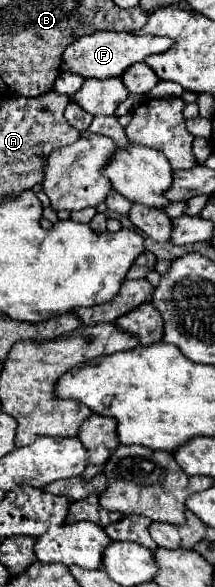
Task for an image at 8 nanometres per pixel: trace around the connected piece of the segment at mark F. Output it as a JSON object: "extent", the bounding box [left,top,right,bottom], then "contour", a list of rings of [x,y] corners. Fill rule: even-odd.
{"extent":[61,32,171,78],"contour":[[[93,32],[77,38],[73,44],[65,48],[61,70],[79,74],[81,78],[113,78],[113,76],[121,76],[131,64],[145,62],[147,56],[159,54],[169,48],[171,48],[169,38],[139,36],[131,32]]]}

